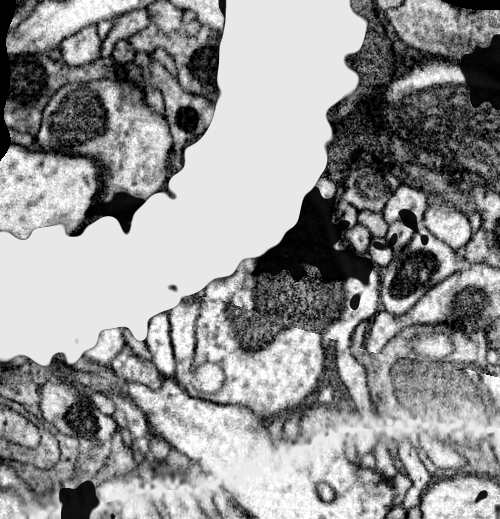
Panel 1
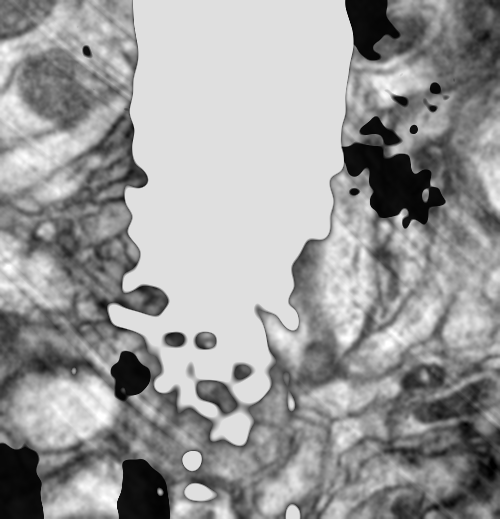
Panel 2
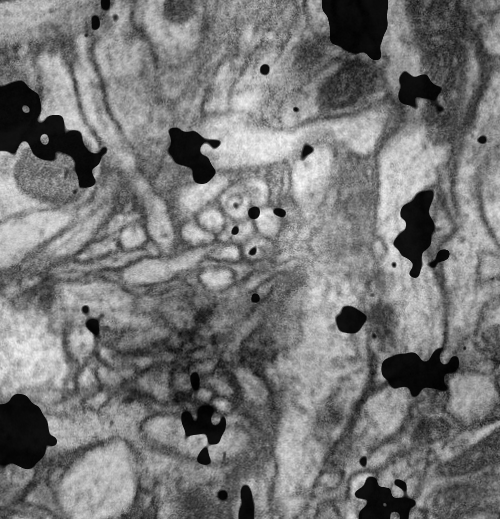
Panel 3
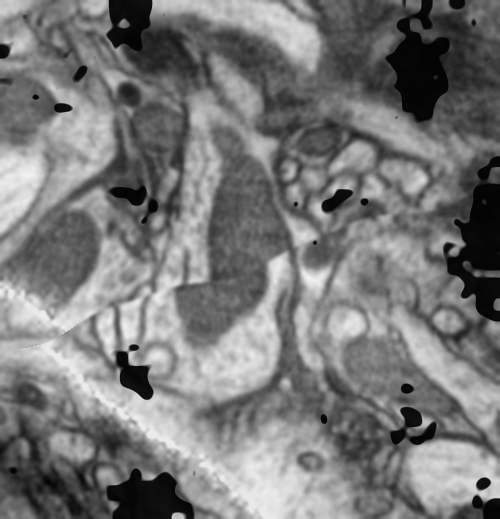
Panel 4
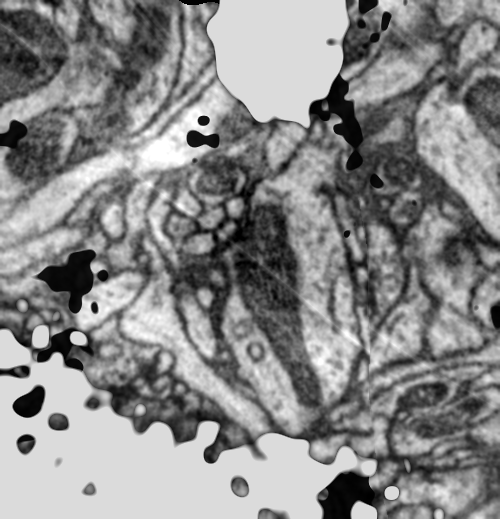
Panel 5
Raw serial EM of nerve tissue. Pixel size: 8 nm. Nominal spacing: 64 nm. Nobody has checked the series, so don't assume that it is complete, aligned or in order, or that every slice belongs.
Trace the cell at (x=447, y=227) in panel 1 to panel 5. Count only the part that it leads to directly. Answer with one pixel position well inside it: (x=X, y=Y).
(x=112, y=219)

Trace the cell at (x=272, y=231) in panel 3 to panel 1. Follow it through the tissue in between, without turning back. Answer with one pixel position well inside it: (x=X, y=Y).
(x=347, y=215)

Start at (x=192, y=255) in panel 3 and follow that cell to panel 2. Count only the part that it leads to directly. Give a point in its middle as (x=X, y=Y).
(x=115, y=217)

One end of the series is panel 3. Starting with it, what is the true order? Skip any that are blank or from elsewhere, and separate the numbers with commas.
3, 2, 5, 4, 1

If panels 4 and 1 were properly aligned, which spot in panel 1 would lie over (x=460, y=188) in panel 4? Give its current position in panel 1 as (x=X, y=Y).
(x=499, y=243)

